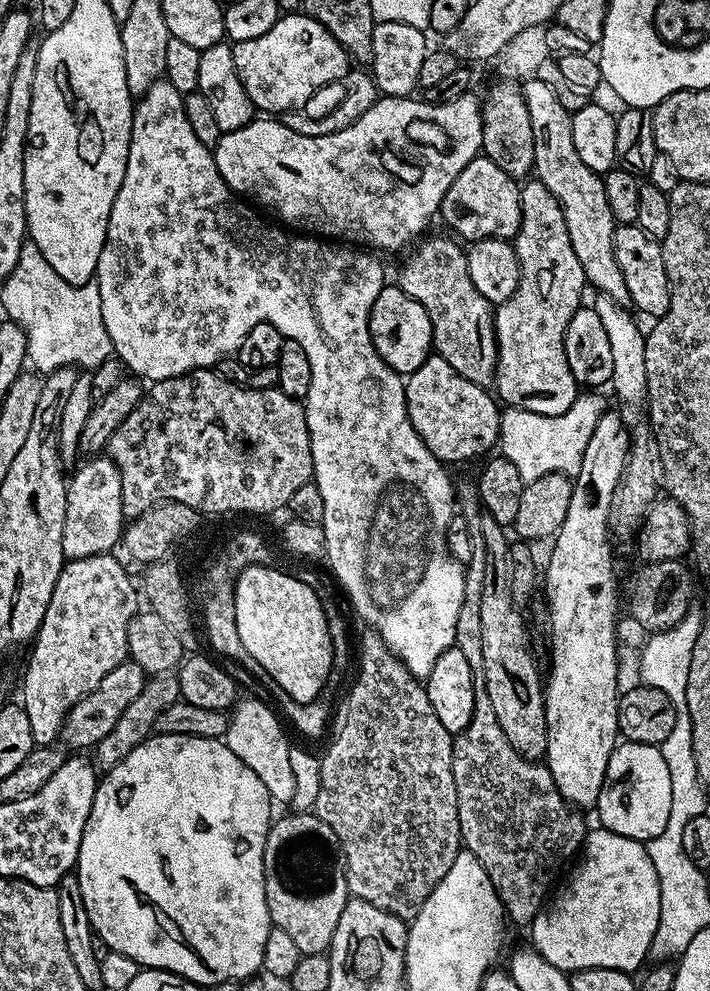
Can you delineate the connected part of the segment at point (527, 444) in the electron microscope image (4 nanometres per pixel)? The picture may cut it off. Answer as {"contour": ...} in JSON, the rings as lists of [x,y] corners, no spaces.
{"contour":[[[584,392],[577,395],[574,405],[565,414],[542,415],[521,408],[505,407],[500,417],[501,455],[518,469],[525,483],[536,481],[548,473],[562,473],[574,478],[581,468],[581,454],[601,413],[608,404],[600,392]]]}

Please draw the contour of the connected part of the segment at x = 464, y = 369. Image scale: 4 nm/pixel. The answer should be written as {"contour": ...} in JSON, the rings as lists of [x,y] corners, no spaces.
{"contour":[[[438,236],[422,243],[405,262],[398,286],[408,297],[414,298],[427,312],[431,320],[433,349],[444,361],[468,382],[489,389],[496,378],[497,344],[495,313],[493,305],[483,298],[470,279],[468,258],[465,249],[451,237]]]}

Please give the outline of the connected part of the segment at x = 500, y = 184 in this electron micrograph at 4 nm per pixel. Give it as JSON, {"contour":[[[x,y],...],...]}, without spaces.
{"contour":[[[483,154],[475,156],[461,170],[458,178],[450,182],[450,190],[446,190],[442,198],[438,216],[448,223],[448,232],[455,234],[461,241],[515,241],[522,222],[522,202],[517,177],[506,174],[506,170],[502,170],[502,166],[498,166],[498,162],[490,157]]]}

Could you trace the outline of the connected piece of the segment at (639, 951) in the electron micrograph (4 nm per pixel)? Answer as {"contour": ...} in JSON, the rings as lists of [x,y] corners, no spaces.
{"contour":[[[596,826],[593,832],[591,829],[585,835],[579,860],[580,865],[573,870],[572,877],[555,889],[551,899],[532,919],[531,947],[538,954],[542,954],[542,958],[546,958],[550,966],[566,974],[588,968],[609,968],[629,974],[635,973],[635,968],[643,969],[644,960],[649,959],[648,951],[654,938],[654,930],[658,930],[660,913],[658,874],[654,870],[654,862],[650,862],[647,847],[634,838],[626,838],[622,834],[614,834],[608,828]]]}

